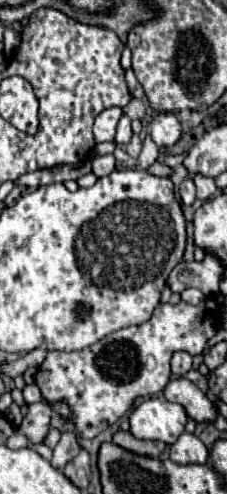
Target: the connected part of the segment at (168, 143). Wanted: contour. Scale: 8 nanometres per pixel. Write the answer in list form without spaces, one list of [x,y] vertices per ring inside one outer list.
[[[158,113],[150,123],[150,135],[158,147],[172,147],[182,137],[180,121],[174,113]]]

